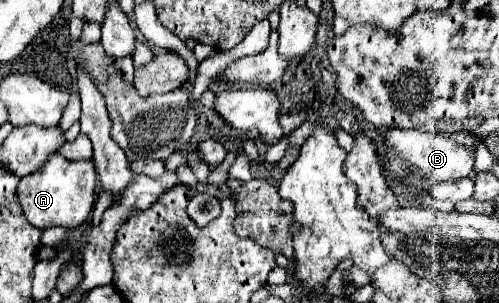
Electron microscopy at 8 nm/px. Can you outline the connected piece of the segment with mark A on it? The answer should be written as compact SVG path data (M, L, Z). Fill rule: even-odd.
M55 154L35 174L21 178L17 196L27 220L33 226L43 230L51 226L65 226L73 230L89 220L89 214L95 204L95 186L97 186L95 180L97 180L97 172L93 160L71 162L61 154Z

